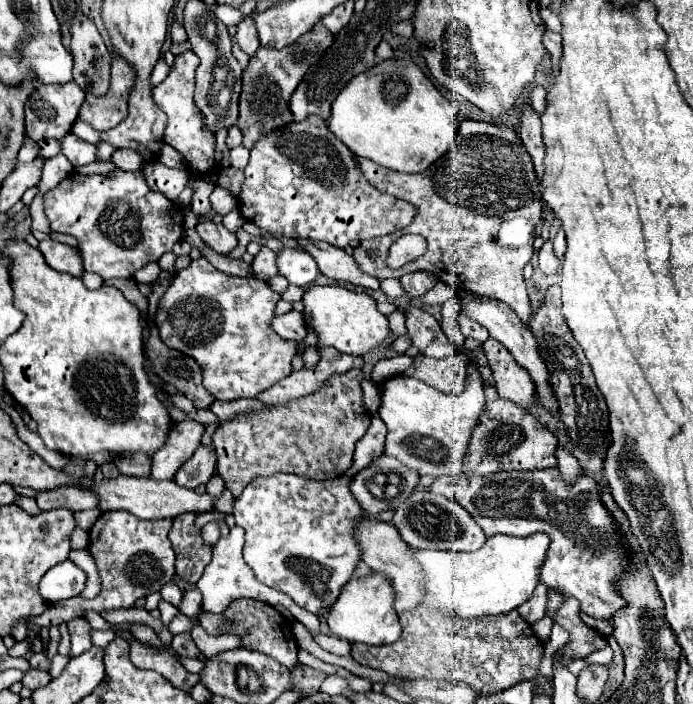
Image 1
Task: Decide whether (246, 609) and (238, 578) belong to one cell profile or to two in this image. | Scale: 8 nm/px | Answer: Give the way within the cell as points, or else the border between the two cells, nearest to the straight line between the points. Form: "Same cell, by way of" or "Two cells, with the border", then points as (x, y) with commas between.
Two cells, with the border (200, 614), (221, 614), (226, 611), (226, 608), (234, 600), (242, 598), (261, 600), (266, 604), (276, 607)

